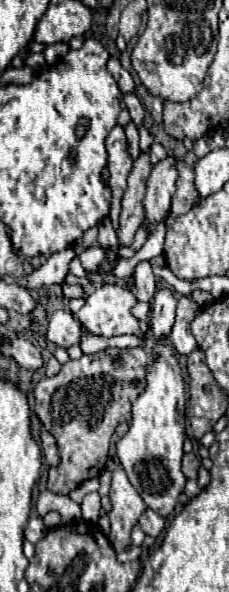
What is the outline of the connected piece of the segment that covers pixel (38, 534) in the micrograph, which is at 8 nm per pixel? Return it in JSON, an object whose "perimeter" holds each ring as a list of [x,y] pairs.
{"perimeter":[[[32,516],[28,520],[28,526],[26,526],[26,532],[24,534],[26,534],[26,540],[30,540],[32,544],[36,544],[46,534],[46,526],[44,526],[42,518],[40,516]]]}

